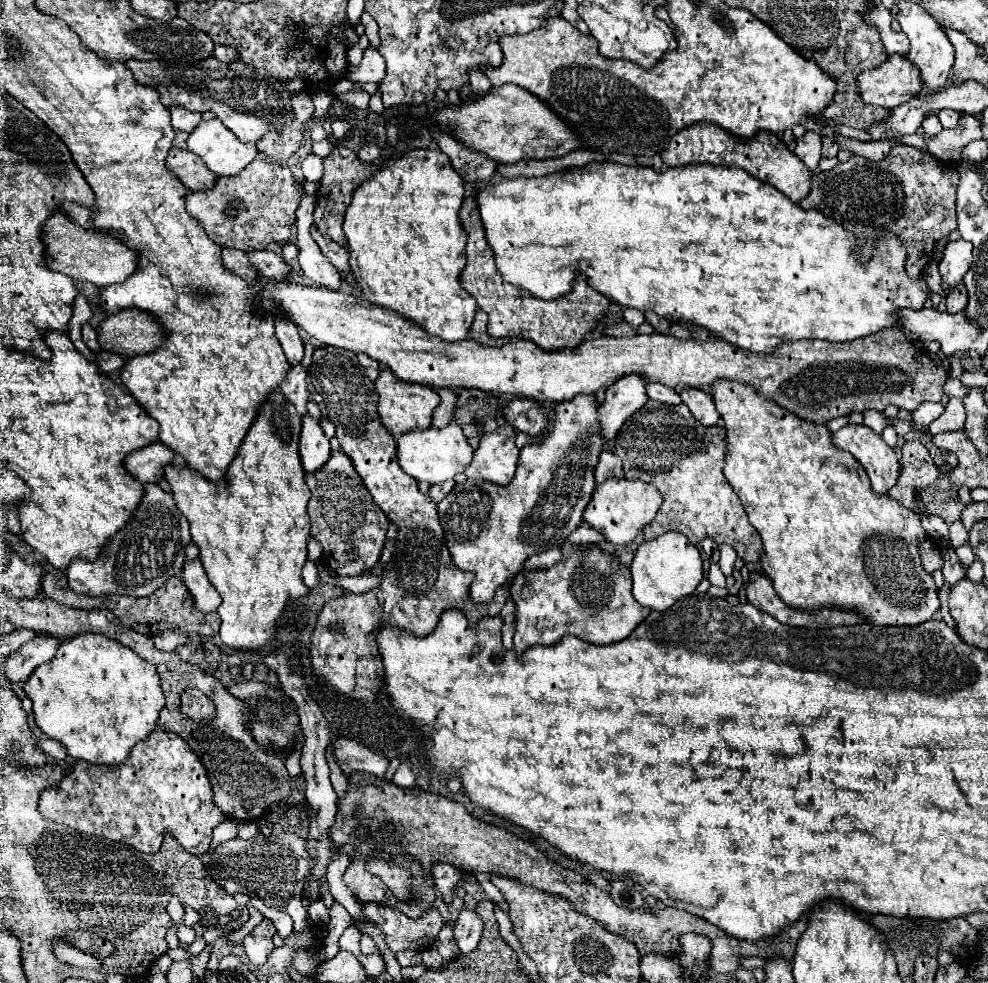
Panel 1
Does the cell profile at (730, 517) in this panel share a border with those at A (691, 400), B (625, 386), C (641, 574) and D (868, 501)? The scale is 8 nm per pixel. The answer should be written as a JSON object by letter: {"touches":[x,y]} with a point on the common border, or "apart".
{"A":{"touches":[697,419]},"B":{"touches":[629,418]},"C":{"touches":[675,531]},"D":{"touches":[737,494]}}

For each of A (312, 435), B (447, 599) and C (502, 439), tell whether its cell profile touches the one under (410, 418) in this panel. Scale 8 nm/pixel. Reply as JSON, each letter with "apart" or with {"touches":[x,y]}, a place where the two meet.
{"A":"apart","B":{"touches":[379,414]},"C":"apart"}

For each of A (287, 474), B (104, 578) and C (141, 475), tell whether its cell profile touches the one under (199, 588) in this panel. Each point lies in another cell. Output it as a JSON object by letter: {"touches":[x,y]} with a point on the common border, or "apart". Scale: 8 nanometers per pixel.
{"A":{"touches":[211,582]},"B":{"touches":[182,567]},"C":"apart"}

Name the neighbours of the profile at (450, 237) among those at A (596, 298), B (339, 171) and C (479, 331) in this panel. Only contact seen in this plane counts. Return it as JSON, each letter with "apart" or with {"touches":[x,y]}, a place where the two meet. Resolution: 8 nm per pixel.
{"A":{"touches":[465,254]},"B":{"touches":[351,200]},"C":{"touches":[472,321]}}

